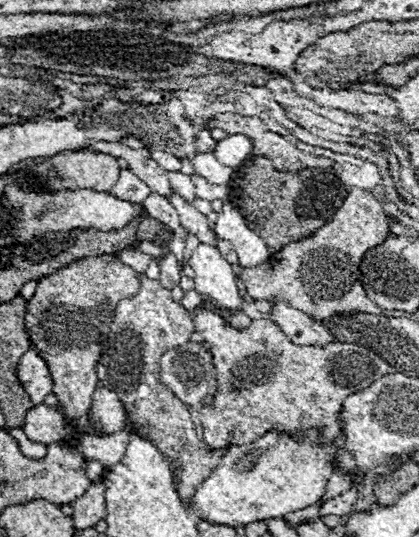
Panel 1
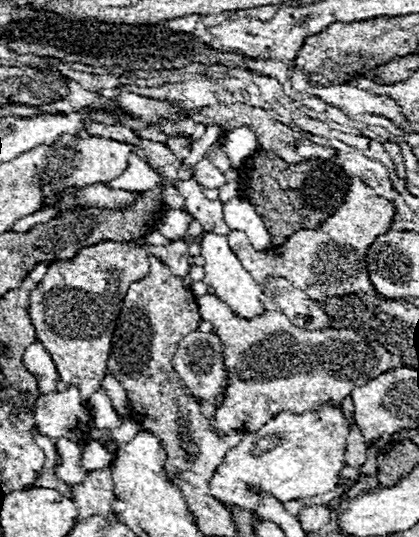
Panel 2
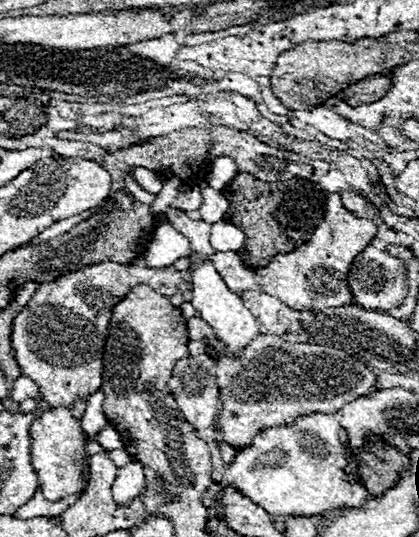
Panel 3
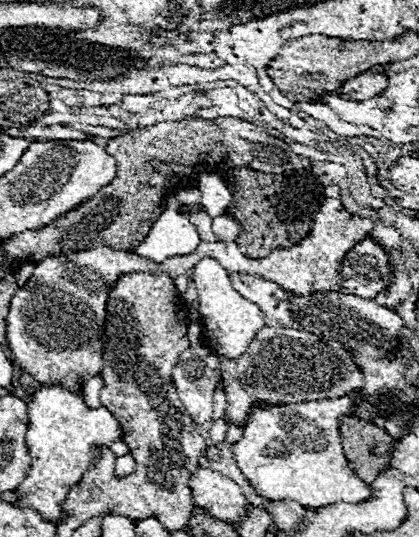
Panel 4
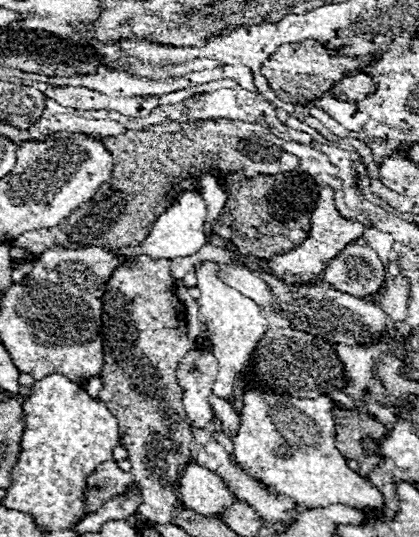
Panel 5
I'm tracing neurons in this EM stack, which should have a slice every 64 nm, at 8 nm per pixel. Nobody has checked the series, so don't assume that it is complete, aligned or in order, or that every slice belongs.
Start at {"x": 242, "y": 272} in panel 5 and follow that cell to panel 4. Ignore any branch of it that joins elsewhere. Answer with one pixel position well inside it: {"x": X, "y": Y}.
{"x": 273, "y": 301}

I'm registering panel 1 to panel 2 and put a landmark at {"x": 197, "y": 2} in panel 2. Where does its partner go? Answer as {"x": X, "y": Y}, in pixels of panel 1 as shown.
{"x": 185, "y": 13}

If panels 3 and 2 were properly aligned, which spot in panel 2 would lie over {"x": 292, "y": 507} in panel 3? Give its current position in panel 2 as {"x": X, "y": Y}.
{"x": 297, "y": 488}

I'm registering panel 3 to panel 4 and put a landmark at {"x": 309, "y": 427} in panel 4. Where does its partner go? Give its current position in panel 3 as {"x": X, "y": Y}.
{"x": 311, "y": 435}

